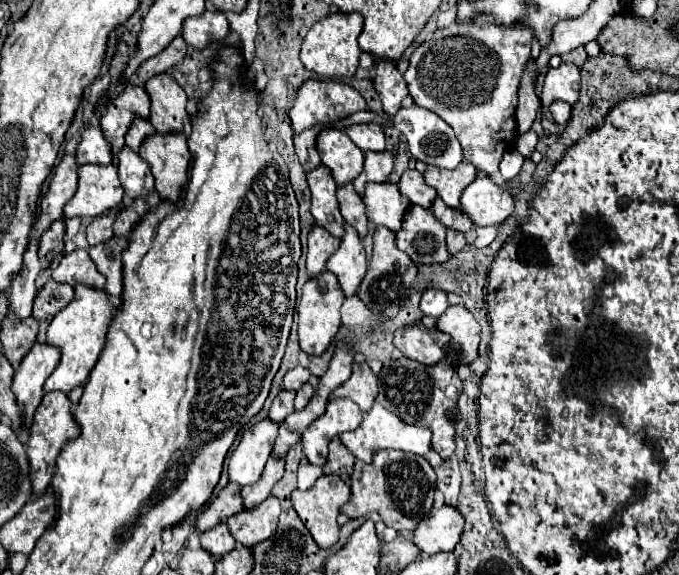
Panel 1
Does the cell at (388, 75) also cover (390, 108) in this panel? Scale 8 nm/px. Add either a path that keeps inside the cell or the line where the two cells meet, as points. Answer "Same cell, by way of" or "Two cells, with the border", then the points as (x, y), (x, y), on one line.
Same cell, by way of (384, 92)

